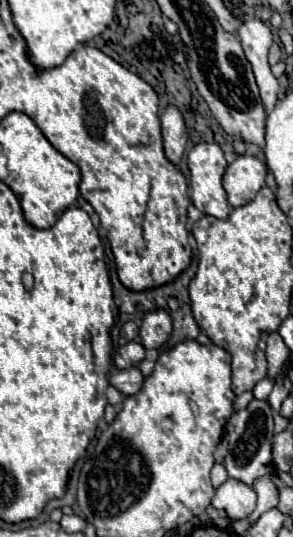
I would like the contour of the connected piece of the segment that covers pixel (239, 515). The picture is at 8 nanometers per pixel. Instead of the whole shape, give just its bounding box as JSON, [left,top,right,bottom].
[212,480,257,519]

